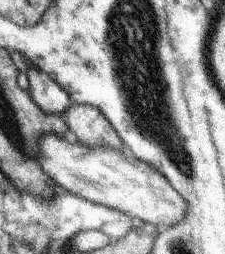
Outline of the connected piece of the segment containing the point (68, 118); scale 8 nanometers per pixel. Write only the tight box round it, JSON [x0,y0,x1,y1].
[61,104,125,151]

